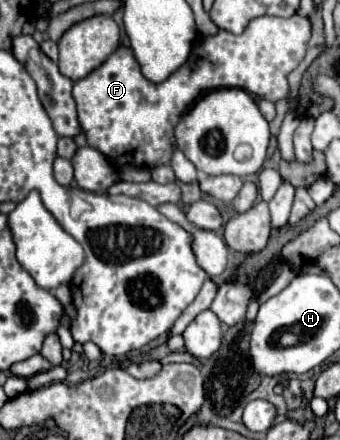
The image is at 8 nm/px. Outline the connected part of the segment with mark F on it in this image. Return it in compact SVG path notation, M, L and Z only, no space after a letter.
M256 17L240 35L220 31L214 37L200 37L190 59L158 85L144 79L132 51L120 47L88 77L74 83L72 95L78 105L80 125L88 143L102 151L116 167L154 167L168 163L176 145L172 139L174 127L198 95L218 87L240 87L276 103L286 97L286 75L304 59L308 39L310 21L306 17Z

